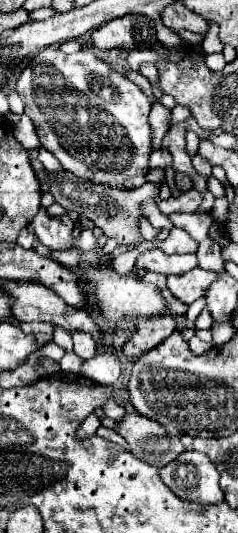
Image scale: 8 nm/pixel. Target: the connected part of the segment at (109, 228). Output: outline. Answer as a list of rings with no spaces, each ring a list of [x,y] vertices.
[[[61,171],[55,175],[55,181],[51,183],[49,189],[55,197],[55,201],[59,205],[63,205],[65,211],[77,211],[79,215],[89,217],[97,227],[103,229],[103,233],[107,237],[117,239],[121,245],[135,245],[133,241],[139,241],[139,229],[137,229],[137,219],[141,215],[139,203],[143,199],[151,199],[157,195],[159,187],[155,183],[143,183],[141,187],[133,189],[133,191],[119,191],[119,189],[111,189],[99,183],[89,183],[89,179],[79,179],[67,171]]]

